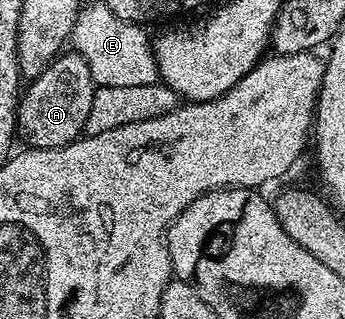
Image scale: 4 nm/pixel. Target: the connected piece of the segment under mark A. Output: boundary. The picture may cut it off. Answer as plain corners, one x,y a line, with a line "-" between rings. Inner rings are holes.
63,51
45,67
22,90
17,110
17,133
20,138
27,140
26,144
33,149
56,149
80,140
84,136
85,119
89,119
89,111
93,107
93,95
97,86
93,75
89,75
89,63
81,59
74,51

